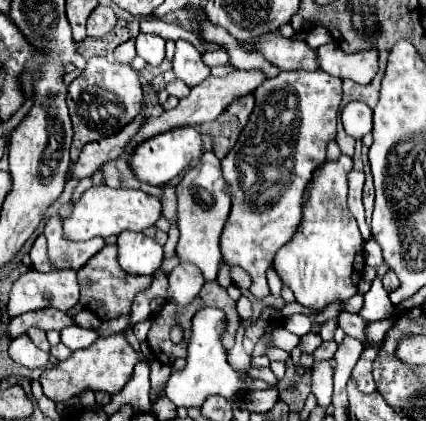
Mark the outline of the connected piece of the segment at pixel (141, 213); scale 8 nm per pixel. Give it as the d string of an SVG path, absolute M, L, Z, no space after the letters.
M96 185L84 191L78 201L72 201L70 215L62 217L62 229L66 239L86 241L92 237L120 235L122 231L142 231L154 225L160 213L162 213L162 203L144 191L112 189L108 185Z

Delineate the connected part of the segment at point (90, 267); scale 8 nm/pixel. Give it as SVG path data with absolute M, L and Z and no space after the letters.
M106 245L102 251L98 251L80 271L78 271L78 283L80 283L80 303L92 311L98 319L114 319L120 315L128 315L134 297L144 291L150 283L152 277L138 277L138 275L128 275L116 259L118 251L116 245Z

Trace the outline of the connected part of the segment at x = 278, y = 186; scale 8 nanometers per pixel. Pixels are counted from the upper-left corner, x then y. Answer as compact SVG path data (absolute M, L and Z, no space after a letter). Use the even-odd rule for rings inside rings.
M322 69L282 71L278 77L266 79L256 89L256 107L248 125L244 127L232 153L228 153L222 161L222 173L228 183L228 193L232 197L232 211L220 237L220 249L224 253L224 261L228 259L230 265L242 267L252 277L250 293L256 299L264 299L270 295L266 271L272 267L274 253L294 237L300 225L302 195L308 181L312 179L312 171L316 169L316 165L326 161L326 145L336 135L336 117L340 101L342 81ZM244 177L250 177L250 183L246 183Z

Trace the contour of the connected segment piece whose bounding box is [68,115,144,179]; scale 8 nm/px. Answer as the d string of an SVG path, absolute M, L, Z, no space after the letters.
M136 117L132 123L128 123L120 133L108 137L108 139L102 139L102 141L96 141L96 143L88 143L78 161L70 165L68 173L74 177L74 179L82 179L82 177L90 177L94 175L106 161L112 161L112 159L118 159L122 153L124 153L124 147L128 145L128 141L134 137L134 133L140 129L140 125L144 123L144 117Z

